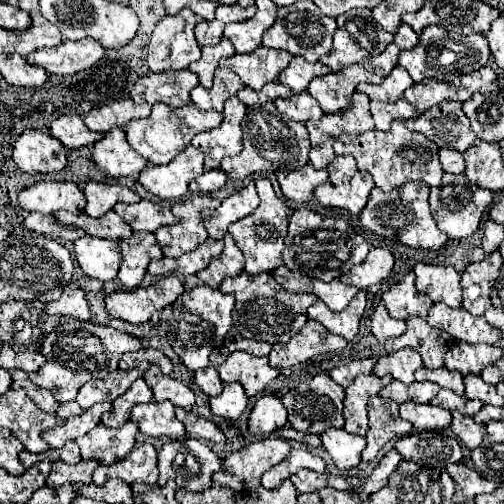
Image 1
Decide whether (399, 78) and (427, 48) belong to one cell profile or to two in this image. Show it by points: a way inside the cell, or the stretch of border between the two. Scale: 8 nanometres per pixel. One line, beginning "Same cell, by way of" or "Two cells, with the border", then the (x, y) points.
Two cells, with the border (397, 64), (404, 67), (404, 69), (406, 69), (406, 71), (410, 73), (410, 77), (412, 77), (414, 83)

